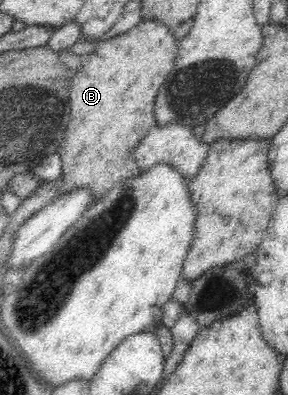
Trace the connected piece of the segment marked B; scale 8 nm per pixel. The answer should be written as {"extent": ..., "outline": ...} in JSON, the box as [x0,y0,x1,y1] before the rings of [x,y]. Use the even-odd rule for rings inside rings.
{"extent":[56,18,178,201],"outline":[[[142,18],[134,28],[128,30],[128,32],[116,37],[109,37],[107,40],[100,41],[96,48],[90,54],[84,57],[83,64],[78,68],[78,72],[74,74],[71,80],[71,86],[69,88],[69,98],[72,118],[70,118],[70,124],[67,124],[61,144],[56,151],[61,156],[61,169],[62,169],[62,186],[59,192],[72,192],[76,188],[88,187],[93,195],[93,200],[96,201],[102,194],[106,194],[110,188],[120,181],[124,181],[130,177],[138,177],[142,170],[137,165],[135,159],[135,150],[143,136],[146,136],[146,132],[157,124],[156,117],[154,116],[154,102],[160,86],[164,84],[166,76],[170,74],[170,70],[174,68],[174,60],[176,60],[176,54],[178,54],[178,44],[176,44],[176,38],[174,38],[175,32],[172,32],[169,26],[166,26],[161,20],[157,18]]]}

